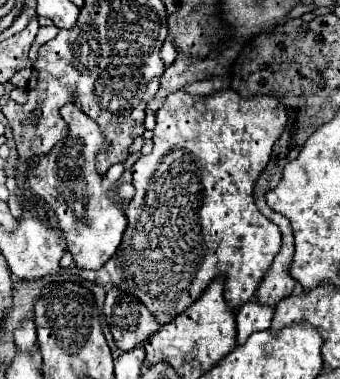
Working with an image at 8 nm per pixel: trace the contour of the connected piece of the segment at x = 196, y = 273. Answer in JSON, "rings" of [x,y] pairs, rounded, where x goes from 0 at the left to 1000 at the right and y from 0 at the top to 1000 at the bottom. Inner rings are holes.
{"rings":[[[521,235],[515,245],[503,245],[491,256],[491,266],[479,272],[479,282],[462,293],[462,330],[456,330],[456,356],[450,356],[450,398],[426,414],[415,414],[397,435],[391,435],[391,488],[397,488],[397,520],[385,525],[385,536],[368,546],[368,567],[374,567],[374,604],[368,604],[368,620],[362,620],[362,636],[338,668],[338,678],[326,678],[297,710],[274,715],[238,715],[238,710],[221,710],[215,720],[232,726],[238,736],[262,736],[262,741],[279,741],[291,752],[338,752],[350,757],[356,768],[374,768],[397,784],[409,784],[432,815],[444,815],[462,836],[468,852],[491,852],[503,836],[515,836],[515,826],[538,821],[550,805],[562,805],[562,794],[574,794],[597,763],[615,752],[615,741],[626,741],[632,731],[644,726],[662,726],[668,741],[662,741],[662,784],[668,794],[679,799],[685,815],[703,815],[703,805],[715,805],[726,789],[738,789],[756,768],[756,752],[762,741],[774,736],[774,720],[791,710],[803,678],[821,668],[821,652],[826,652],[826,615],[821,615],[821,599],[791,583],[750,541],[750,525],[744,525],[744,488],[750,488],[750,472],[762,467],[762,451],[779,446],[785,425],[791,425],[791,409],[797,409],[797,393],[809,383],[809,372],[826,361],[832,340],[838,340],[838,325],[844,325],[844,288],[826,277],[826,261],[809,256],[809,251],[750,251],[750,256],[709,256],[697,240],[685,235],[662,235],[662,240],[632,240],[621,251],[568,251],[568,245],[550,245],[544,235]]]}

